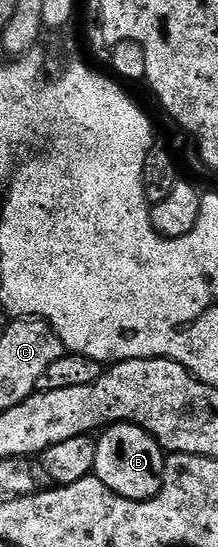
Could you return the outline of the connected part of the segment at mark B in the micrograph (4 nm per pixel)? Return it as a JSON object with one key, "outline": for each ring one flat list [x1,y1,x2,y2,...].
{"outline":[[111,424,109,427,102,429,97,436,97,458,95,459,95,472,99,474,107,474,103,472,111,472,109,475,109,483,111,489,113,489,117,494,121,494,125,498,130,500,152,500,154,496,158,494,163,485,163,476,167,473,167,456,164,453,163,447,161,447,151,435,145,430,141,430,137,426,132,424]]}

